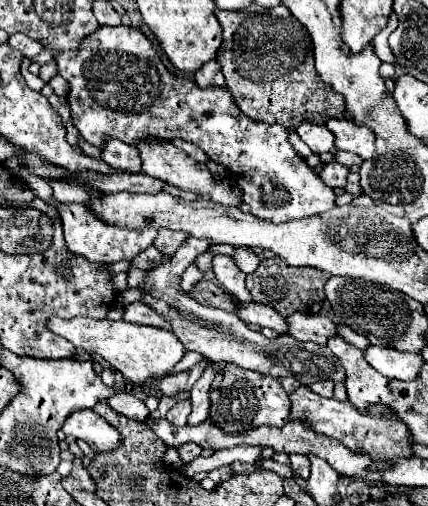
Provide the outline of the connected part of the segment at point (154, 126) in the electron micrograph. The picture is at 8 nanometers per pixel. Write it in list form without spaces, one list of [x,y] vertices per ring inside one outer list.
[[[100,26],[98,32],[90,36],[90,40],[82,42],[82,48],[78,48],[78,52],[56,50],[54,56],[58,74],[70,84],[68,104],[74,126],[90,144],[102,148],[102,136],[118,136],[118,140],[126,144],[132,144],[142,136],[154,136],[160,140],[182,138],[186,142],[192,142],[194,146],[202,148],[210,160],[222,164],[230,172],[234,184],[242,190],[242,200],[250,206],[252,216],[276,224],[334,208],[334,190],[314,174],[304,158],[298,156],[294,146],[288,142],[286,128],[282,128],[280,124],[270,126],[250,120],[244,112],[240,112],[226,88],[202,90],[192,80],[168,72],[154,44],[138,28]]]

